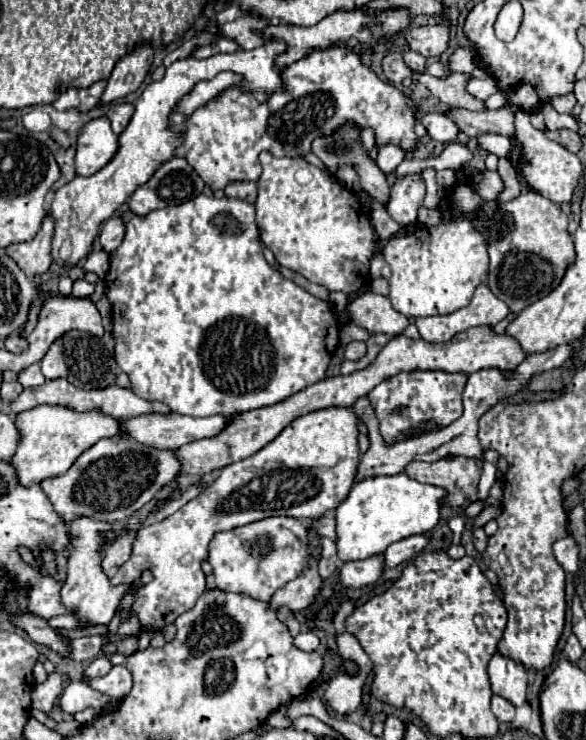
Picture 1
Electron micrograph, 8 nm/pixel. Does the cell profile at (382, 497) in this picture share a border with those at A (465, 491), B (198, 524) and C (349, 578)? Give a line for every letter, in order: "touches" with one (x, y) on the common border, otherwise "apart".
A: touches (428, 483)
B: touches (345, 497)
C: touches (362, 559)

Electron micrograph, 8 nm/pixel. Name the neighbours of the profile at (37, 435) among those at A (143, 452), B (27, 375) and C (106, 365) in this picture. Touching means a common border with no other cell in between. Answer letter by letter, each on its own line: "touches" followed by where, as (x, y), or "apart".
A: touches (78, 457)
B: apart
C: apart

